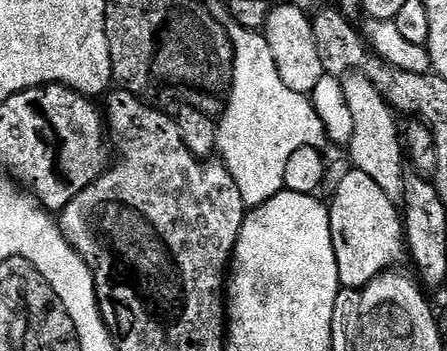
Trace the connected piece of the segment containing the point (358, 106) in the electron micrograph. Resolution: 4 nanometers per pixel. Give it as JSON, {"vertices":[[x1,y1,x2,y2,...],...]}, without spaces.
{"vertices":[[361,73,348,74,342,79,342,84,344,86,344,97,347,99,348,109,351,110,351,118,354,121,352,138,350,138,347,145,347,151,349,151,351,160,354,163,352,164,354,169,374,179,379,188,395,202,402,201,405,195,405,181,407,179,407,171,405,172,403,168,403,162,405,166,405,148,401,130,398,130,392,114,392,107,379,94,379,90,375,89,371,80]]}

